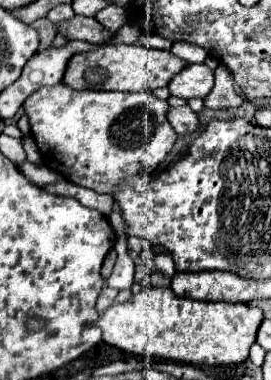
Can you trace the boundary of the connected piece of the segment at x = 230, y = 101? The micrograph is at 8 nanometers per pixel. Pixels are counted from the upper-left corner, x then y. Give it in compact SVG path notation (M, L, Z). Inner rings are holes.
M218 65L214 89L212 89L212 93L204 99L206 107L210 107L210 109L218 109L218 107L230 109L230 107L238 107L242 101L244 101L244 97L236 91L232 73L230 73L224 65Z

